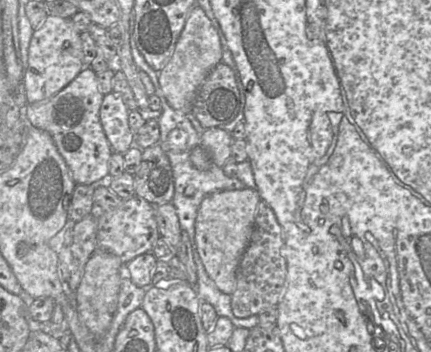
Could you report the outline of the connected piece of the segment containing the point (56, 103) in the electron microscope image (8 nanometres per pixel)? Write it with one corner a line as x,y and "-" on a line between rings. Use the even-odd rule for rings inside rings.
83,65
82,71
75,79
56,95
47,100
26,104
24,107
25,116
29,123
50,134
76,184
94,185
96,182
110,177
109,160
113,151
101,125
99,115
103,97
104,94
100,92
98,87
96,73
90,67

